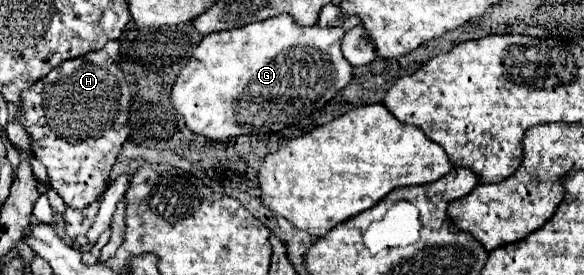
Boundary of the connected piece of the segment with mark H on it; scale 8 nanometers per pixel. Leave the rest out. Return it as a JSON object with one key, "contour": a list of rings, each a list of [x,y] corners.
{"contour":[[[114,40],[80,58],[62,62],[42,80],[32,84],[32,88],[22,92],[20,124],[30,136],[34,158],[46,166],[50,184],[62,196],[66,206],[82,210],[104,194],[118,152],[130,134],[130,104],[134,96],[136,78],[120,68],[120,40]]]}

